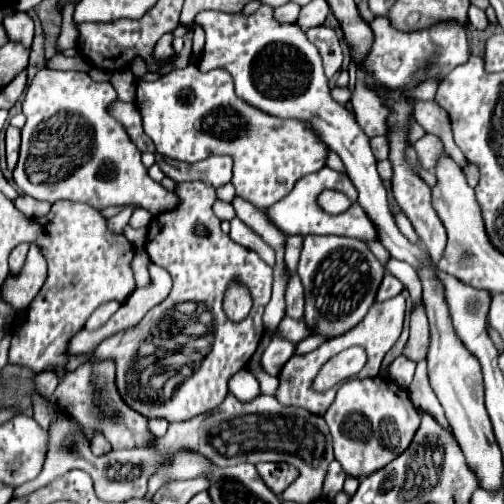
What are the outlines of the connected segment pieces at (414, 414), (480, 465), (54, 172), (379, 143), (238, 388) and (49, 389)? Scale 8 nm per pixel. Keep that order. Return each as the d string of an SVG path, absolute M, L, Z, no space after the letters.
M354 378L340 386L334 402L324 414L334 440L334 456L348 474L344 490L354 494L360 480L392 462L408 444L420 426L420 410L412 404L406 388L386 378Z
M422 268L418 272L422 286L424 286L424 304L428 310L428 320L430 320L430 350L426 356L428 362L428 376L430 384L444 406L446 420L452 426L452 432L468 460L468 466L480 476L480 486L484 490L496 490L502 486L502 456L500 448L496 444L496 438L492 436L492 424L484 406L484 378L482 378L482 366L472 356L458 340L456 334L452 332L448 308L442 296L440 282L432 272Z
M40 70L34 80L28 84L22 112L26 116L26 124L22 128L22 148L20 158L14 168L14 182L22 194L32 196L44 202L82 202L96 210L120 204L136 204L146 208L152 214L164 214L176 208L178 196L176 192L166 190L162 184L164 172L158 164L150 170L140 160L140 150L132 144L122 124L118 124L112 116L108 116L106 106L116 100L116 92L110 82L94 82L86 72L60 72L60 70Z
M376 136L370 140L370 146L372 146L372 152L378 160L386 160L388 154L390 154L390 142L386 136Z
M246 368L238 370L238 372L230 378L228 388L230 388L230 392L232 392L238 400L242 400L242 402L248 402L248 400L252 400L252 398L256 398L256 396L260 394L258 380L256 380Z
M54 370L40 372L40 374L36 376L36 388L38 388L40 396L50 398L50 396L52 396L52 392L54 392L54 388L58 386L58 380L60 380L60 376L58 376Z

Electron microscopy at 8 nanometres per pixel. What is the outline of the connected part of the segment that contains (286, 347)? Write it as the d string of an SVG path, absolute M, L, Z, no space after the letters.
M274 336L270 340L270 346L266 348L264 356L262 356L262 366L266 366L266 372L276 374L280 372L280 368L284 366L284 362L294 356L296 352L296 344L290 340L284 340L282 336Z

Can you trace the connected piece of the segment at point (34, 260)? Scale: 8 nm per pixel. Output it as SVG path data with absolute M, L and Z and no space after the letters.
M34 244L34 246L30 246L28 260L24 264L24 272L16 278L12 276L12 280L6 282L4 296L8 296L12 300L12 304L16 304L16 310L22 310L24 306L28 306L34 300L34 296L44 286L46 278L48 278L46 258L44 258L42 250Z

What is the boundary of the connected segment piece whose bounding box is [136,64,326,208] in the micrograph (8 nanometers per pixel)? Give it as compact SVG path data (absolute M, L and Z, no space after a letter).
M190 64L182 70L172 70L156 82L142 80L136 86L136 106L142 116L144 132L152 138L160 154L182 162L206 160L213 154L230 154L236 160L232 178L236 194L256 204L258 208L266 208L284 198L294 188L294 182L298 178L320 170L326 160L326 144L318 136L312 136L312 130L306 124L300 124L296 120L280 120L276 116L260 112L258 108L252 108L250 104L244 104L234 94L232 78L228 78L224 70L202 74L194 64Z

